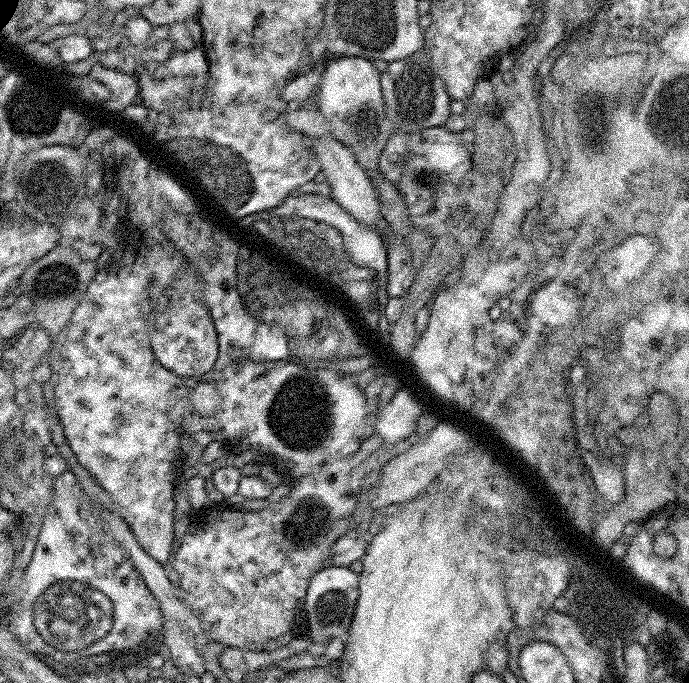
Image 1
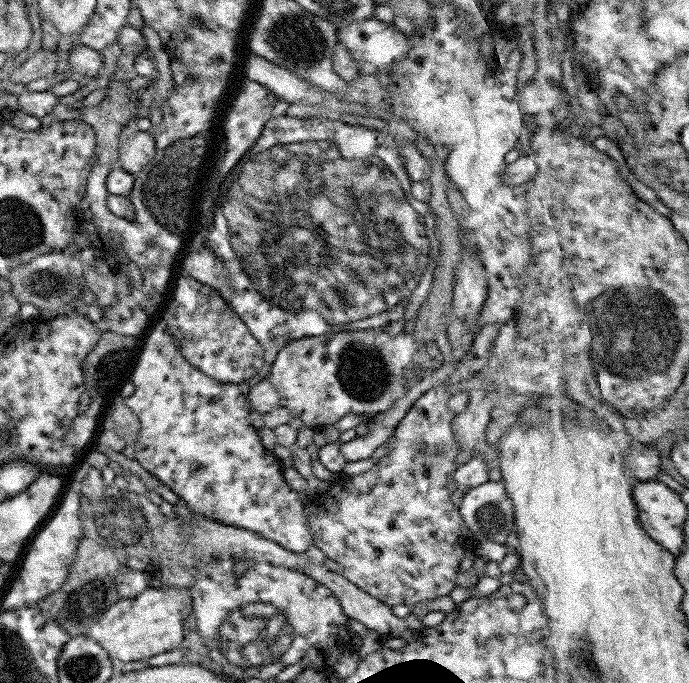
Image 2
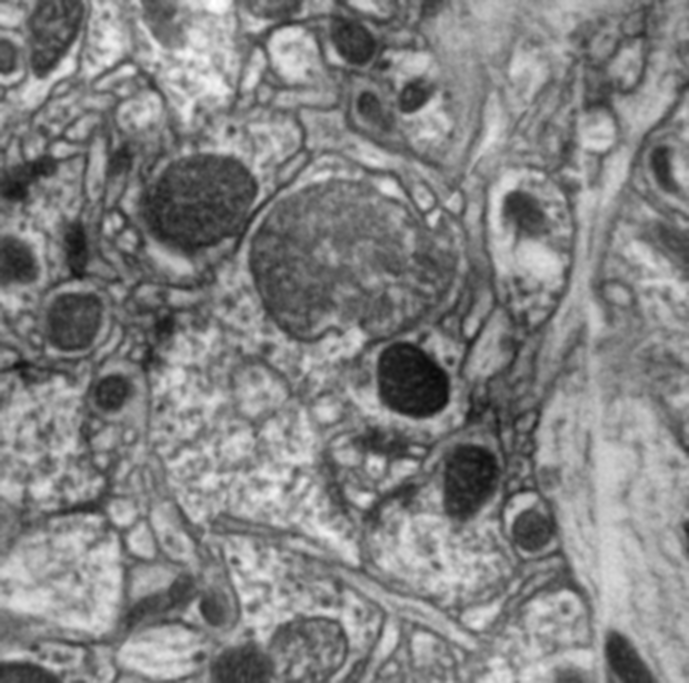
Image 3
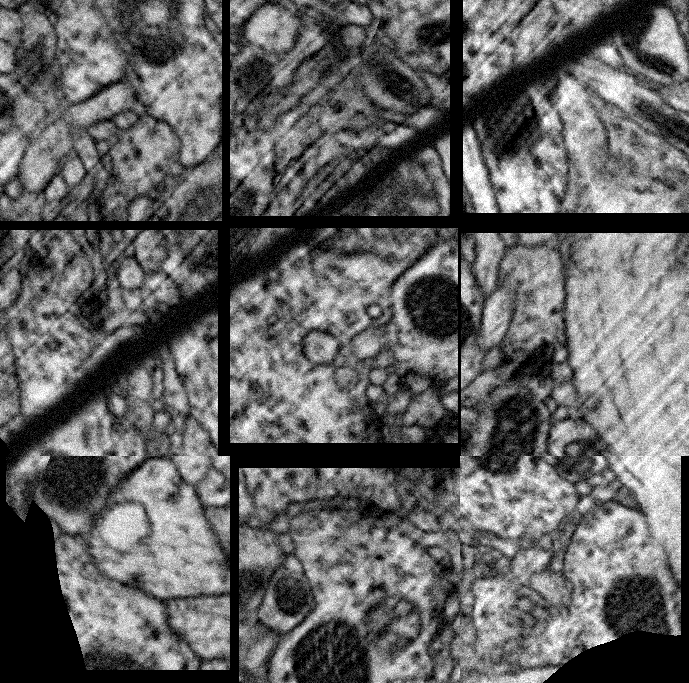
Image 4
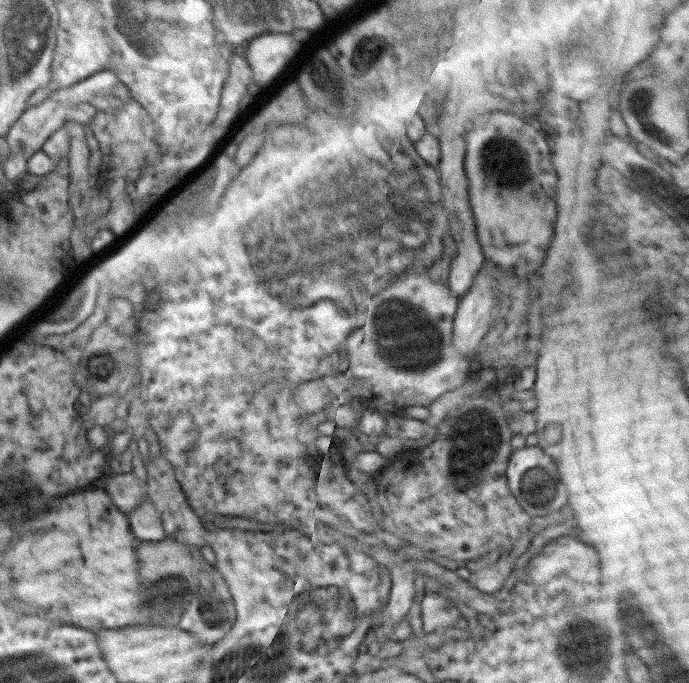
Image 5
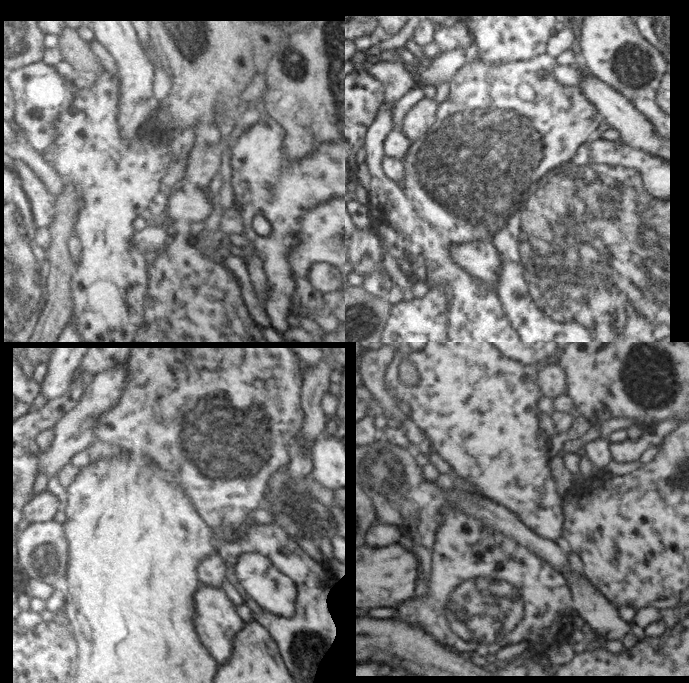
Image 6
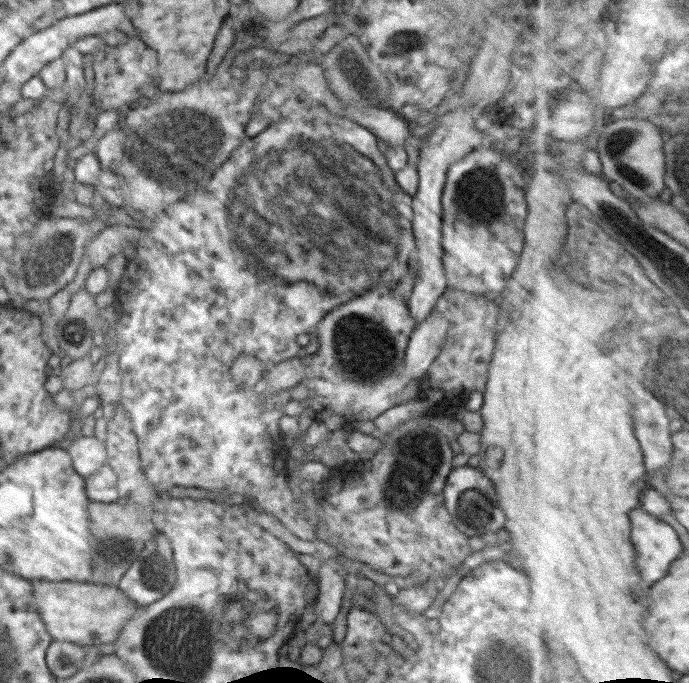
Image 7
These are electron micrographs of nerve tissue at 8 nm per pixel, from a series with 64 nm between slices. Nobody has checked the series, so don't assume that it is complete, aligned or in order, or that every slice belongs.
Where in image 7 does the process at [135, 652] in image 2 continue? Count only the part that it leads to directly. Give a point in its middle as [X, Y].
[88, 614]

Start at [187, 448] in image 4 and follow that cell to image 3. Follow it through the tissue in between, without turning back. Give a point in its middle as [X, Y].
[299, 630]

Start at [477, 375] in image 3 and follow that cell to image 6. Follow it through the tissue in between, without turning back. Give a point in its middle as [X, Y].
[67, 357]

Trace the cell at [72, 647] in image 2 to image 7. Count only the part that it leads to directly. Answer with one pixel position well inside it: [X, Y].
[63, 659]

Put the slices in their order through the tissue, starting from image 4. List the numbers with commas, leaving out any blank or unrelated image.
4, 7, 5, 3, 1, 6, 2

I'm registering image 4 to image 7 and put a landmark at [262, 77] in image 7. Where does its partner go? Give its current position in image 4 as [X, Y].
[277, 125]

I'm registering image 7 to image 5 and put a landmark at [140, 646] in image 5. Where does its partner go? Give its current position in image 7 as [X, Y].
[78, 601]

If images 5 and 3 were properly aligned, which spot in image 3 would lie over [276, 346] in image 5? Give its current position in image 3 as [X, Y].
[284, 377]

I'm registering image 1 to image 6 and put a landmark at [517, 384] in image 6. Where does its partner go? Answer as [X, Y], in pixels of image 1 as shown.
[164, 394]

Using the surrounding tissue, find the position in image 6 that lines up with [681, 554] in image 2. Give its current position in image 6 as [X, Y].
[224, 663]

